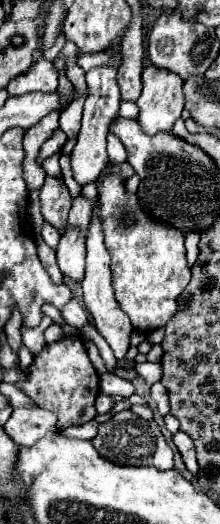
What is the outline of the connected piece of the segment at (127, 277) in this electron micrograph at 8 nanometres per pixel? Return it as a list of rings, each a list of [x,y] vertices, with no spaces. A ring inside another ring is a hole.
[[[100,174],[96,180],[98,188],[98,206],[100,206],[100,222],[104,232],[104,244],[112,256],[110,270],[112,270],[112,288],[116,294],[118,306],[128,314],[134,330],[150,334],[156,328],[164,328],[166,322],[176,314],[176,300],[190,282],[190,266],[186,262],[186,248],[184,248],[184,232],[162,222],[152,220],[136,194],[126,192],[126,180],[116,174]]]

